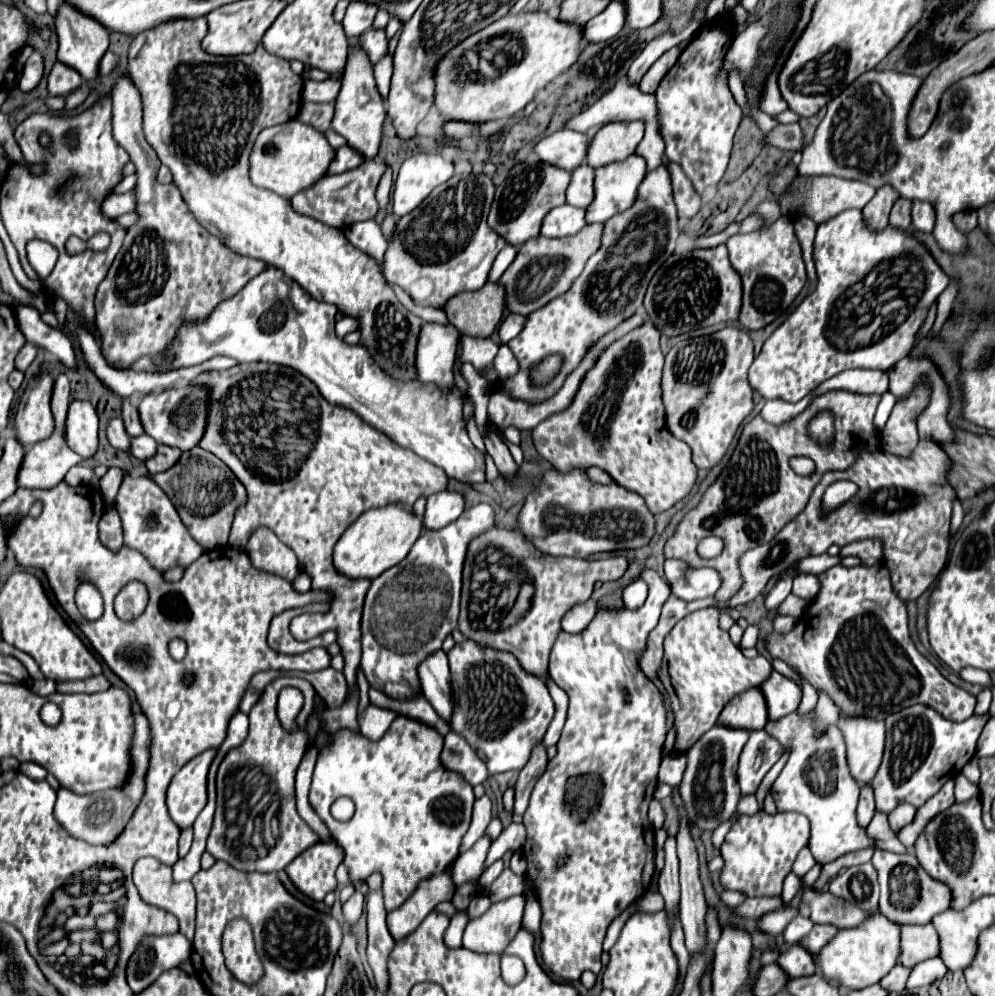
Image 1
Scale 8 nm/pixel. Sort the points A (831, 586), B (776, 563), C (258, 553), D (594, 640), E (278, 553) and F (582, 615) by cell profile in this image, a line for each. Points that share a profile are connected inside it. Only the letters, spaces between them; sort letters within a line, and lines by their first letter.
A
B
C E
D
F

